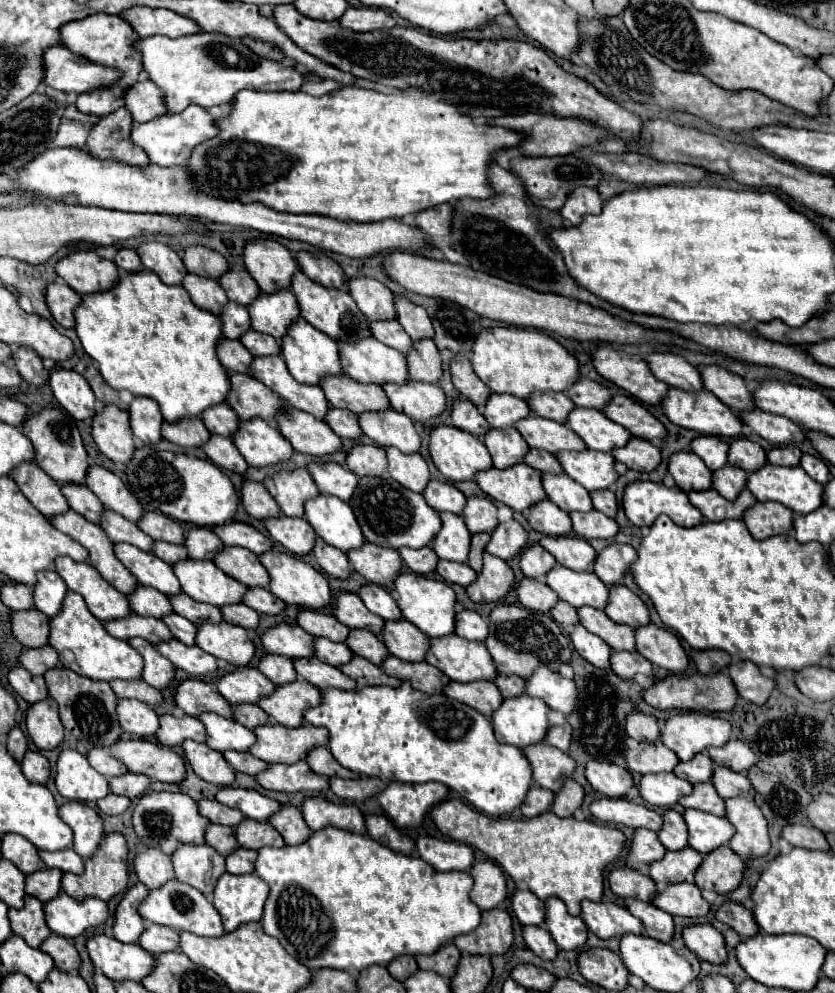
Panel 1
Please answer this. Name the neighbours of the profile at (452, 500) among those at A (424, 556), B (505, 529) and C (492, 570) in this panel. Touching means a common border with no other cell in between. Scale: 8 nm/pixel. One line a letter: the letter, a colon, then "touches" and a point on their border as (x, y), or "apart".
A: apart
B: apart
C: apart

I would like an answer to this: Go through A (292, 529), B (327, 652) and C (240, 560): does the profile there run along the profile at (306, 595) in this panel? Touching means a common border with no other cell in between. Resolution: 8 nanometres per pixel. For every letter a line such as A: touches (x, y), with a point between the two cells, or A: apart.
A: touches (294, 555)
B: apart
C: touches (267, 571)

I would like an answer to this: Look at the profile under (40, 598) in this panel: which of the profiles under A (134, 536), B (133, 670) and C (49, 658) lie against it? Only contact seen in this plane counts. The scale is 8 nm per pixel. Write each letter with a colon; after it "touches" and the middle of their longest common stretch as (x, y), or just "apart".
A: apart
B: touches (62, 605)
C: apart

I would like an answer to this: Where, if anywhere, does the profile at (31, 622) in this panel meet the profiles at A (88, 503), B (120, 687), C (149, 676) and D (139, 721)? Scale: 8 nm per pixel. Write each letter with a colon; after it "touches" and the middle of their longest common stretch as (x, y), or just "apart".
A: apart
B: apart
C: apart
D: apart

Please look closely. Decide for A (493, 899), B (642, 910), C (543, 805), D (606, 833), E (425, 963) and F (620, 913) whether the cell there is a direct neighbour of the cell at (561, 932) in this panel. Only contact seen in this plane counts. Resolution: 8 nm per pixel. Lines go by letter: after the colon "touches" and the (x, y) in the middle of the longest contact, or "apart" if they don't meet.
A: apart
B: apart
C: apart
D: touches (564, 903)
E: apart
F: touches (584, 922)

